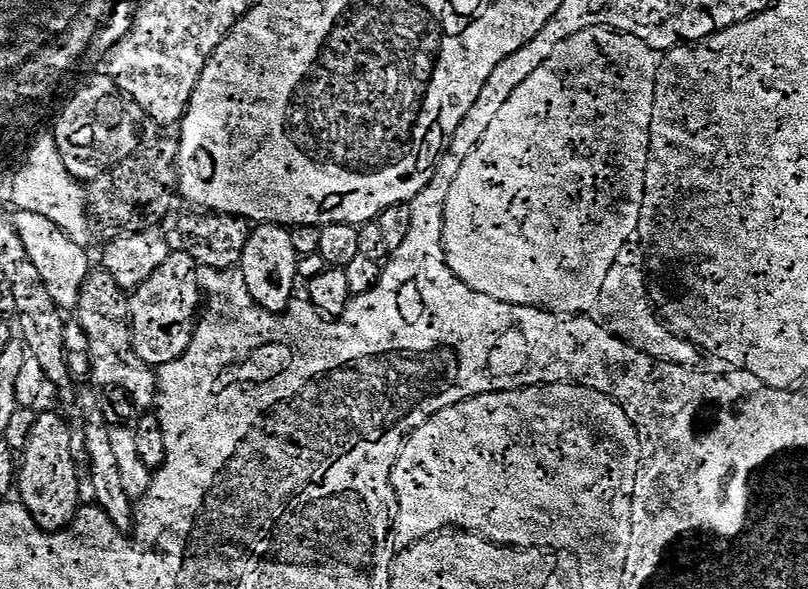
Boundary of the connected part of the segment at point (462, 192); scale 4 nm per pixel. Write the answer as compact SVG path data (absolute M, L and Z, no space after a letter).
M597 26L594 28L583 28L578 30L570 38L566 38L554 50L554 54L550 54L550 58L546 58L546 62L542 62L540 66L506 100L502 105L502 110L494 117L489 130L486 131L485 137L477 144L477 148L469 154L466 162L462 163L462 168L454 179L454 184L449 190L449 197L445 204L445 226L444 226L444 252L448 259L450 270L454 272L457 279L462 281L466 286L470 286L470 290L486 294L490 298L497 299L507 304L518 304L528 306L530 308L541 308L547 312L554 313L555 316L579 316L587 313L593 306L594 302L598 302L598 298L602 296L600 286L602 282L606 282L606 274L610 274L612 264L618 262L619 256L636 252L636 228L642 224L642 184L646 184L644 171L646 166L650 166L650 122L654 122L654 94L656 93L656 69L660 67L661 57L650 46L646 46L644 36L637 34L632 30L621 30L620 28L609 28L607 26Z

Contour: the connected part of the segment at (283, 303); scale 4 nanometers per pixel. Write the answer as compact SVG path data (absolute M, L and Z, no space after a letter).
M260 224L249 235L248 244L244 248L244 256L240 259L239 267L248 293L260 308L273 314L287 313L292 304L292 295L296 292L296 271L300 264L296 261L296 244L287 227L278 224Z

